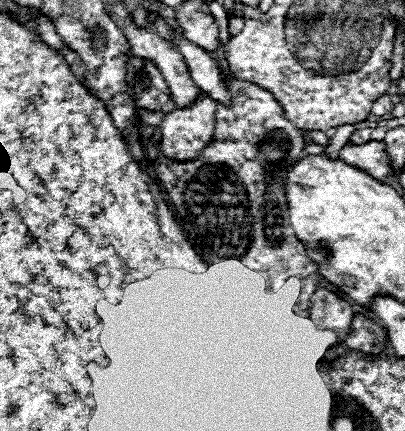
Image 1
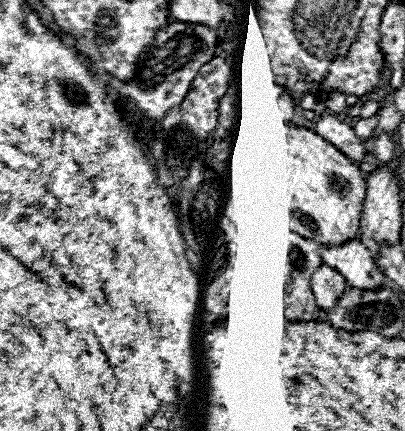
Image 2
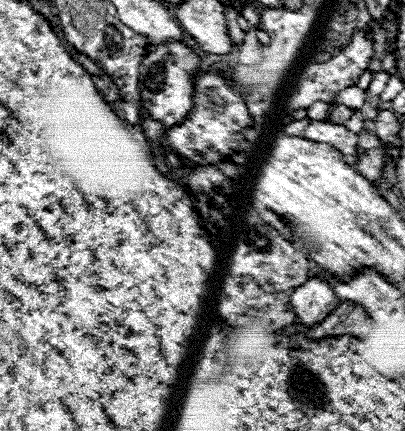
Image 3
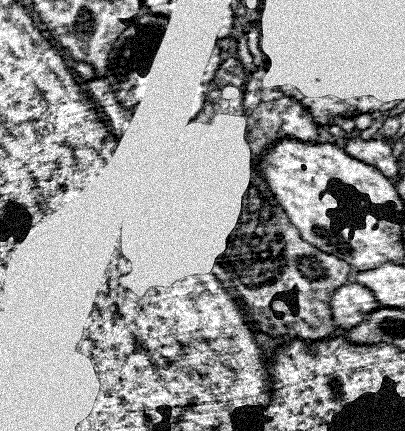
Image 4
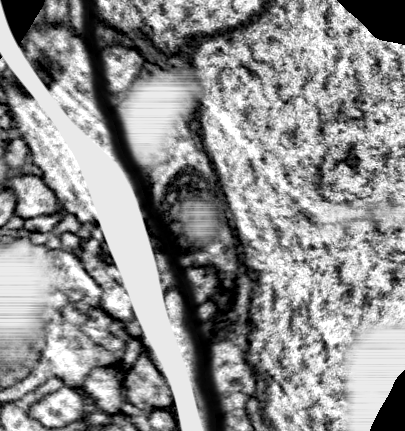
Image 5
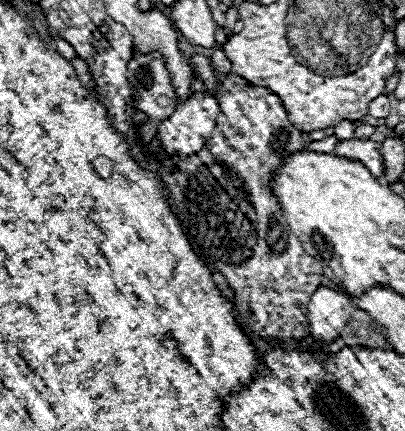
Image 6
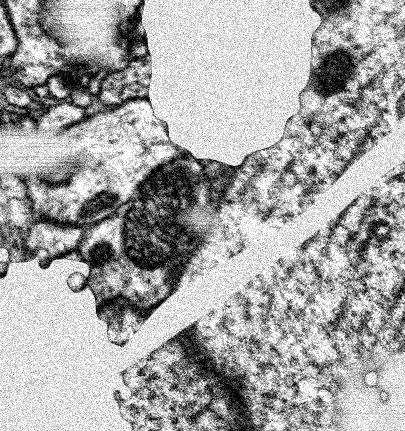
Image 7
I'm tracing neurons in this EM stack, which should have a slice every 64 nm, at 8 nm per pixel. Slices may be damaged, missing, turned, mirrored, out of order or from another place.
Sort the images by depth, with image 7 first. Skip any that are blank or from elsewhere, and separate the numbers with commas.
7, 2, 4, 3, 6, 1, 5

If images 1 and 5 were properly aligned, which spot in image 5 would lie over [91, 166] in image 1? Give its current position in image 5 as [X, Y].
[292, 301]

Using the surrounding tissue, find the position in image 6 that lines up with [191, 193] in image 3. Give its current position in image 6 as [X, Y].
[169, 183]

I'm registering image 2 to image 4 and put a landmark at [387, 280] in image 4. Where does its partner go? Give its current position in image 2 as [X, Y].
[353, 265]

